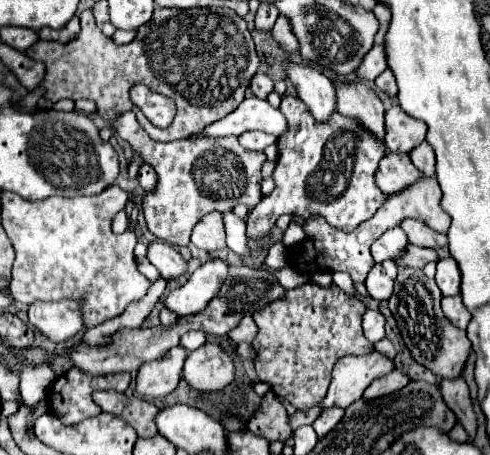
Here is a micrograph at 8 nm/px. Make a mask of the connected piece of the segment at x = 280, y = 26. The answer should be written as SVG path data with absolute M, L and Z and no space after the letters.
M285 17L277 19L271 33L273 33L273 39L285 52L291 54L299 49L299 42L295 39L293 31L289 31L289 21Z

